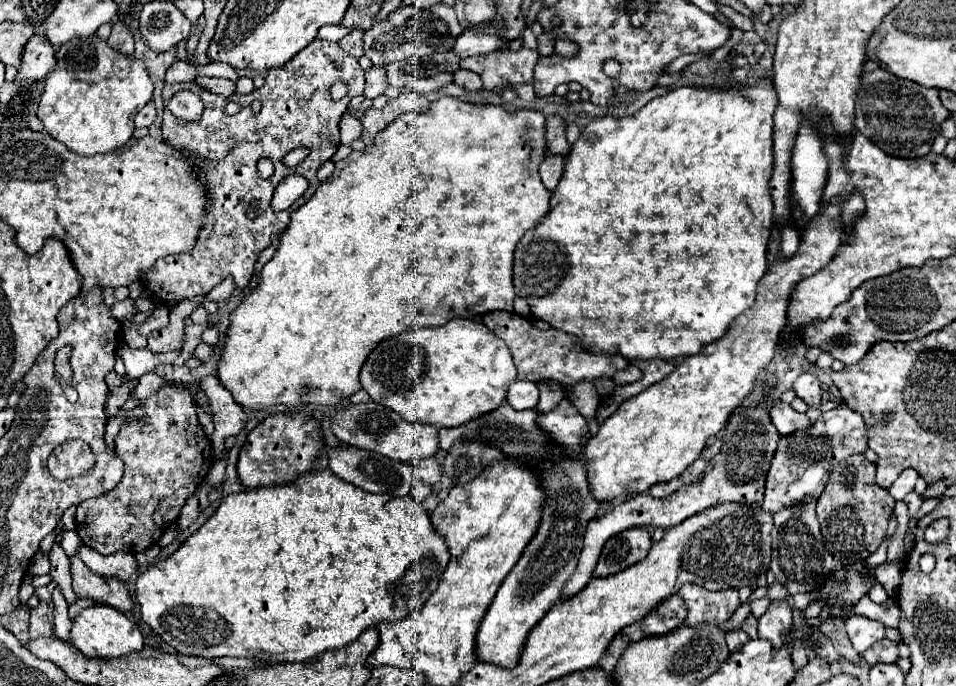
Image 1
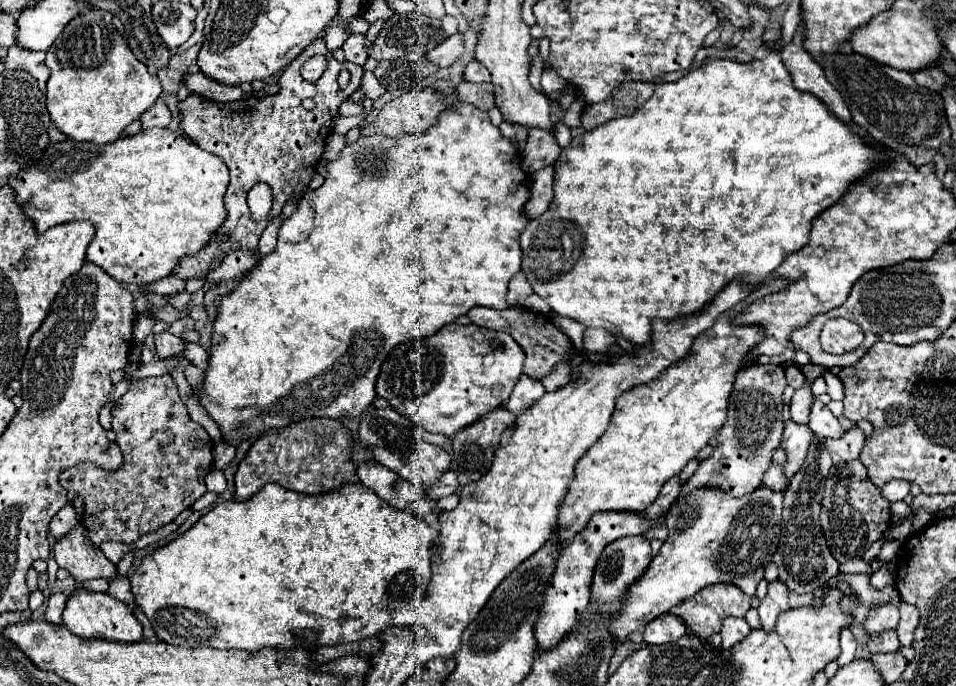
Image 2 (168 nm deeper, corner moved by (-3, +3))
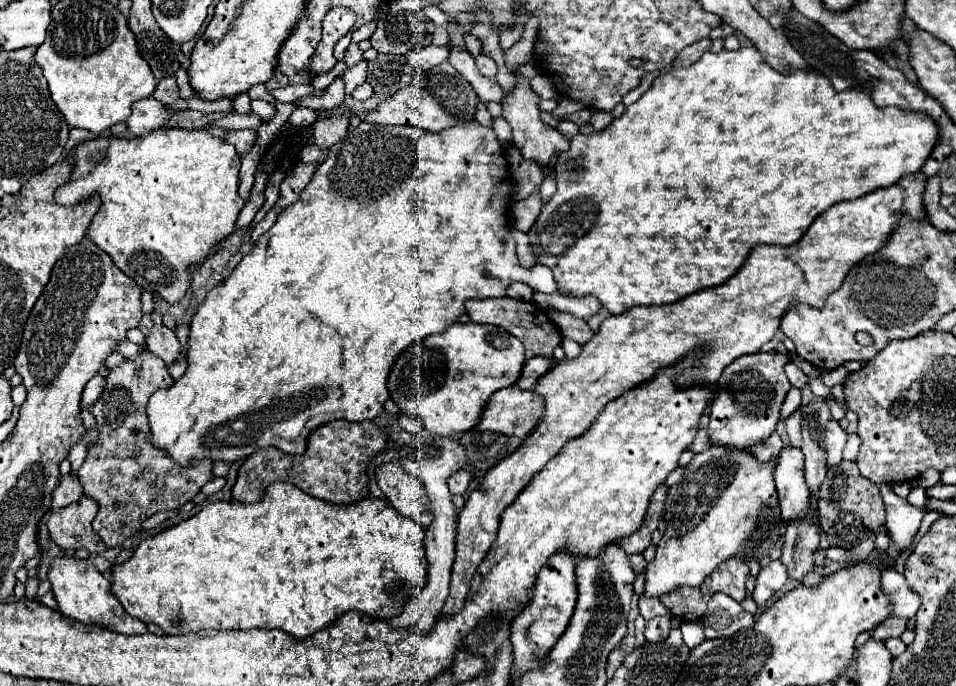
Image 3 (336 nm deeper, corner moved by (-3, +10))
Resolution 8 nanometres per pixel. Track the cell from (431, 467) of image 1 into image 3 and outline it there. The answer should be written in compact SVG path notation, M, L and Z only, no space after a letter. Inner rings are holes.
M460 469L458 473L454 473L450 479L448 479L448 487L452 493L460 493L464 495L468 491L468 485L472 481L472 475L466 471L466 469Z

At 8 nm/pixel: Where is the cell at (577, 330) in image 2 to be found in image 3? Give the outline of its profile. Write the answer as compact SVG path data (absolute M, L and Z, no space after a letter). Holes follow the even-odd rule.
M534 293L532 297L542 309L544 307L554 307L558 311L564 311L564 313L570 313L578 319L588 319L590 315L598 313L600 309L600 301L592 295L586 295L586 297L570 297L570 295L560 295L560 293L554 293L554 295L542 295L542 293Z

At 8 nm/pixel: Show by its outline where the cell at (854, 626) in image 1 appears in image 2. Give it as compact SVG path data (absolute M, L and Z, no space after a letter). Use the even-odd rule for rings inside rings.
M886 602L886 604L876 604L866 622L864 622L864 628L866 632L870 634L876 634L876 632L884 632L884 630L894 630L898 626L898 620L900 620L900 612L894 604Z

